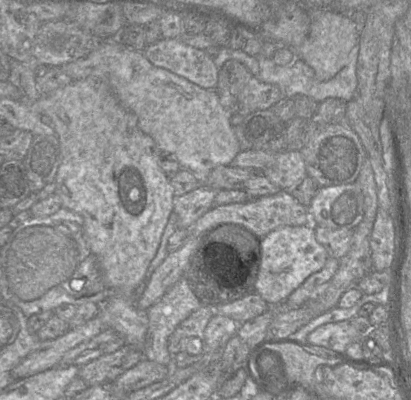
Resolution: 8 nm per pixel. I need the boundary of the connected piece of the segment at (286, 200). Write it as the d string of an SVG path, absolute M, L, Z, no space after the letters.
M280 190L276 194L261 196L245 203L232 203L212 207L187 229L188 236L200 237L201 241L202 236L211 229L221 224L232 223L246 228L258 238L263 238L269 232L282 226L311 224L311 217L307 208L300 204L289 190Z

